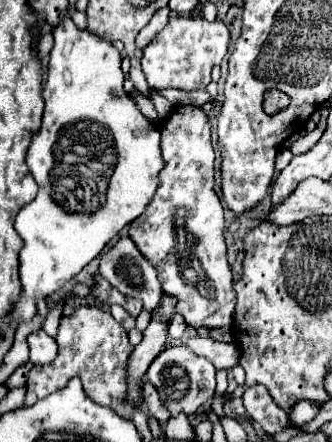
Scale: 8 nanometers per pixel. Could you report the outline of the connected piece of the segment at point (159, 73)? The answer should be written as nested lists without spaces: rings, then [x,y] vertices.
[[[170,18],[168,26],[144,48],[142,70],[150,88],[180,88],[196,90],[210,84],[210,70],[226,56],[230,42],[228,26],[220,20],[208,22],[200,18]]]

